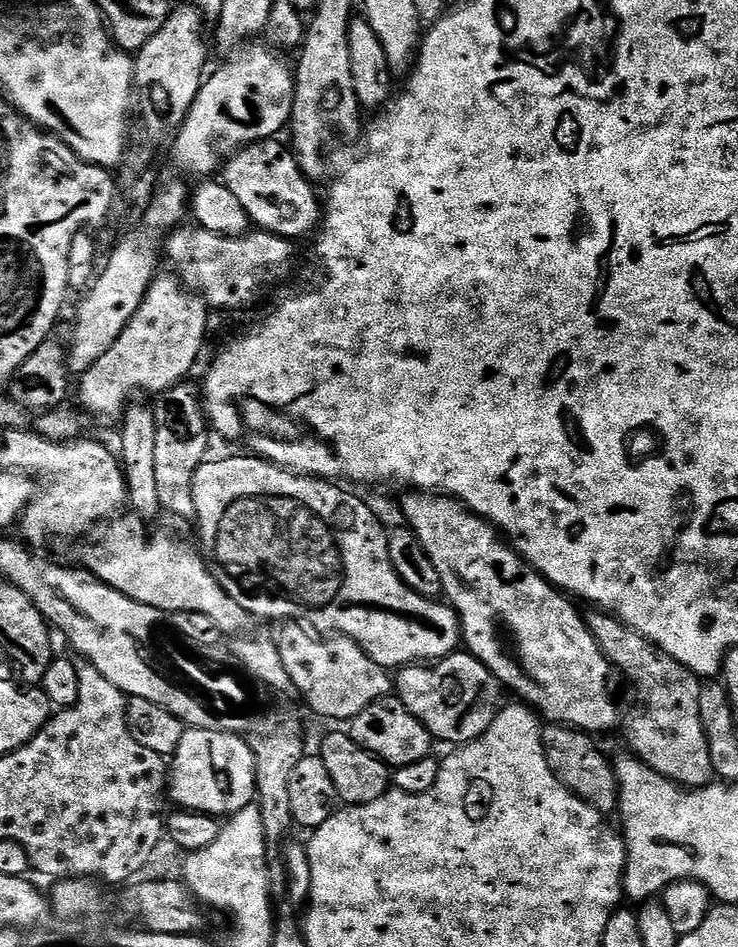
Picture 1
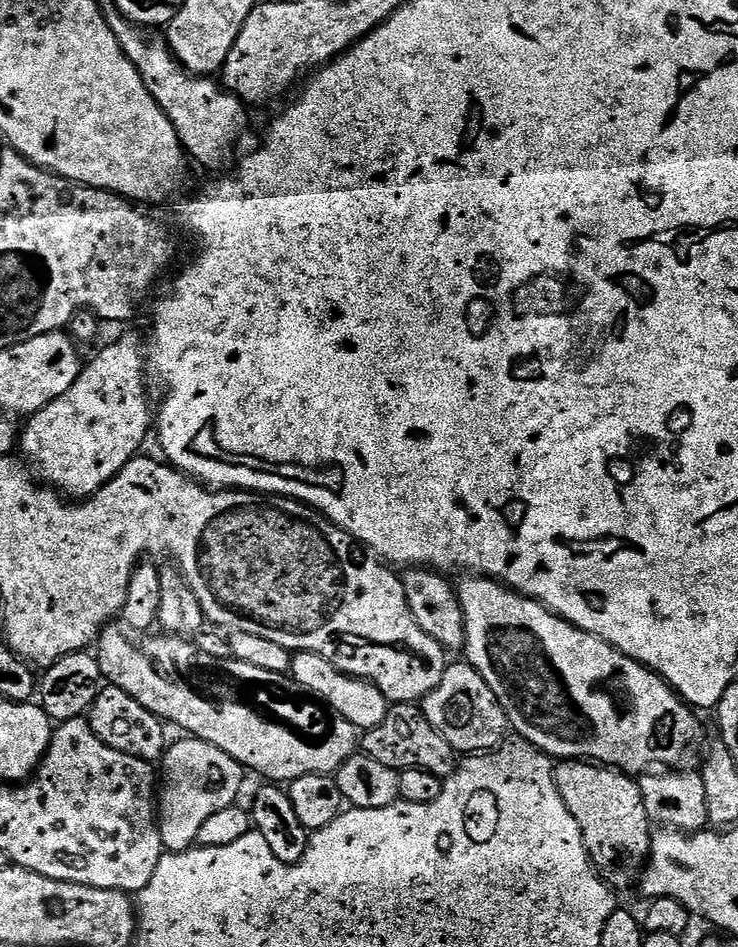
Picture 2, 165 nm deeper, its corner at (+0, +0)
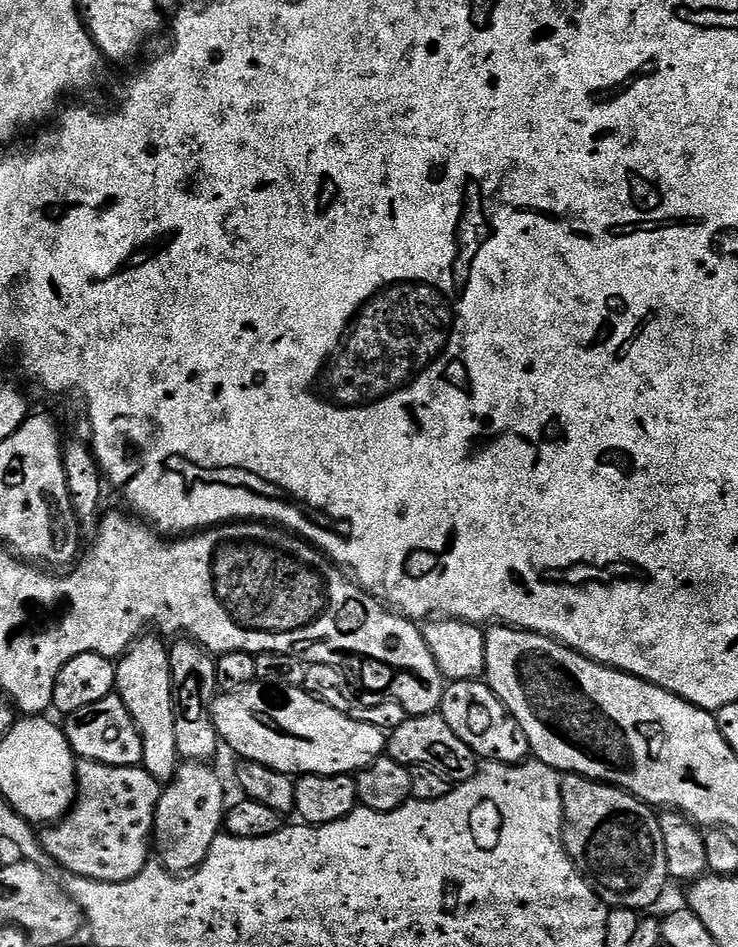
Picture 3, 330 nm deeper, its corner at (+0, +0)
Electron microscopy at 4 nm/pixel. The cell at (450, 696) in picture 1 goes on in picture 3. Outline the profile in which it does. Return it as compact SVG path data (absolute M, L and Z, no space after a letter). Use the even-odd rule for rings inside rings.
M453 679L444 689L438 712L446 718L450 730L454 730L454 734L458 734L458 738L462 738L481 761L522 764L529 759L528 739L522 726L518 726L487 683L479 679Z

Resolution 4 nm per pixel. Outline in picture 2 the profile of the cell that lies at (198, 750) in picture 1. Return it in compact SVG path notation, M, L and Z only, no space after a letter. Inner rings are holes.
M180 738L177 744L169 743L162 757L162 787L158 792L158 819L165 849L170 852L187 852L196 844L202 822L237 803L240 783L245 769L230 754L218 750L195 738Z

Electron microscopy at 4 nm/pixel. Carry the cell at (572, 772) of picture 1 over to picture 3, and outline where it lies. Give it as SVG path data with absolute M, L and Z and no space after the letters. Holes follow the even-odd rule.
M567 773L561 784L564 812L564 848L581 873L595 886L597 896L611 907L624 907L639 912L654 905L670 882L670 865L666 860L659 815L644 801L623 788Z

